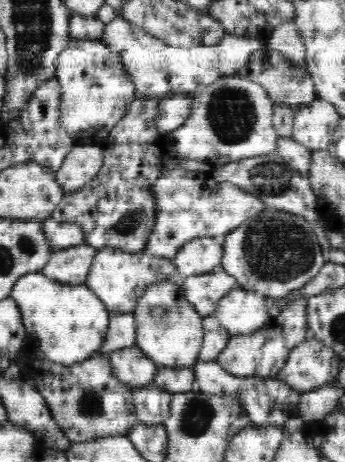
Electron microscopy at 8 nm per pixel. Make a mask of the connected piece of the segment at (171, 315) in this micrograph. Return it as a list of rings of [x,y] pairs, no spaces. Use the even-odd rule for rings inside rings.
[[[165,280],[147,286],[132,312],[136,319],[135,346],[147,358],[164,368],[192,368],[196,365],[204,336],[204,317],[185,299],[182,285]],[[155,307],[166,309],[159,319],[151,314]]]

